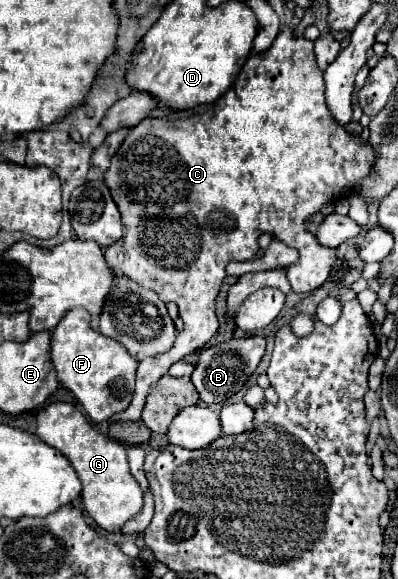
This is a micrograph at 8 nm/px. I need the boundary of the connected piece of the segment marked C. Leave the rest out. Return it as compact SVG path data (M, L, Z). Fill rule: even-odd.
M284 26L270 50L252 54L236 84L208 110L186 118L144 118L128 132L120 150L114 154L104 182L112 190L112 198L122 214L124 236L104 250L106 262L118 276L128 276L142 288L156 292L164 302L176 302L184 320L184 332L176 336L170 352L140 362L132 404L122 414L110 418L110 422L140 420L148 388L174 362L206 346L218 332L214 308L226 278L226 266L232 260L250 260L256 256L260 234L270 232L276 240L300 252L300 260L286 273L294 292L310 292L326 282L336 260L336 250L322 248L316 236L306 230L306 222L322 206L338 200L342 192L356 190L364 178L372 176L374 148L332 120L324 100L322 74L316 68L314 44L304 36L296 36L290 26ZM246 68L256 68L256 72L250 74Z

